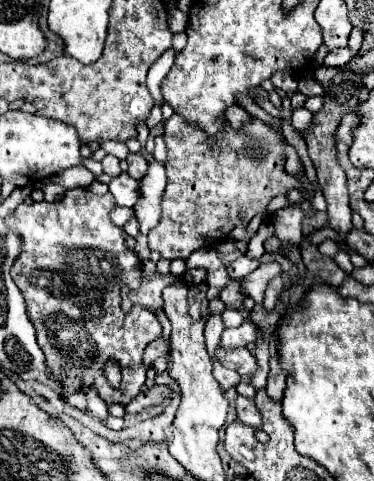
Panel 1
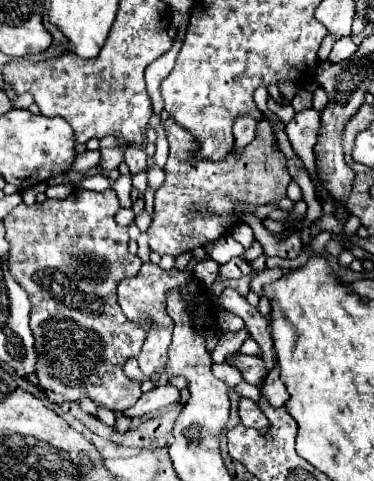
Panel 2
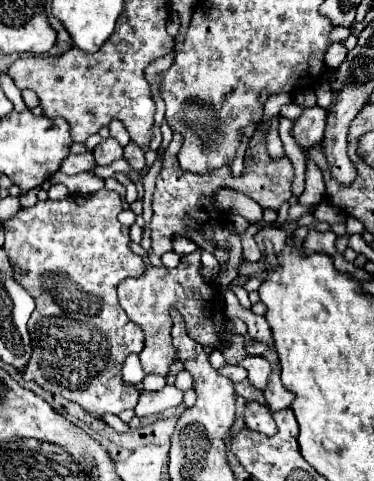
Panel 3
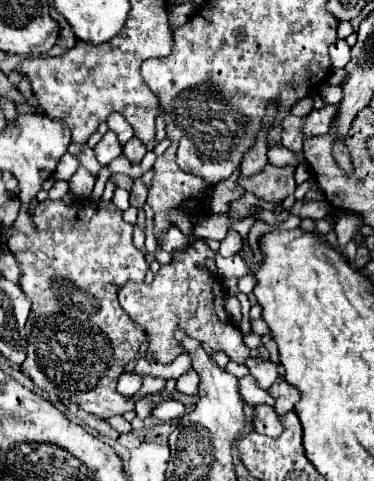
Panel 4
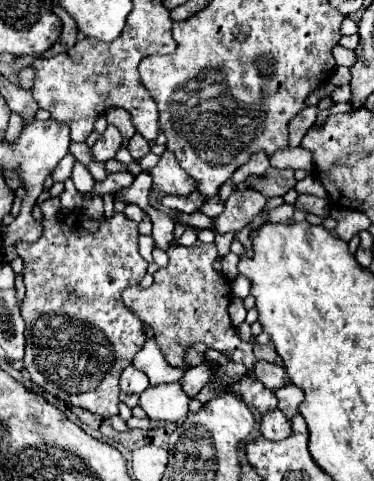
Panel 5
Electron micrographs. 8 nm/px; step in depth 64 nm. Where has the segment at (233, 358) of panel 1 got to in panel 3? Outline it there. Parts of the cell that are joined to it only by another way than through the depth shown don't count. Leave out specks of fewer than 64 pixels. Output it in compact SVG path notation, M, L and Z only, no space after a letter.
M248 356L240 362L240 366L248 370L248 380L252 382L254 388L264 390L268 386L268 376L272 372L272 366L266 358L250 358Z

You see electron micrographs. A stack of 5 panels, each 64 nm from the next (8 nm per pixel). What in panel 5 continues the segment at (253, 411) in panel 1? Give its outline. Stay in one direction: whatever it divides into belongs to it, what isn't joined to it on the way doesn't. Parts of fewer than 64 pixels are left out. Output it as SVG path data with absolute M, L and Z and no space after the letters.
M280 410L264 414L260 430L262 430L262 436L268 438L268 440L284 440L284 438L290 436L288 418Z

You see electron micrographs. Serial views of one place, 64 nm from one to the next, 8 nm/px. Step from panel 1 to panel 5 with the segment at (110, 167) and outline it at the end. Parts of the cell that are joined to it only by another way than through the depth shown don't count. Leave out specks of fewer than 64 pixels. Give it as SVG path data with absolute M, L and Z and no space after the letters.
M108 124L106 132L100 134L100 138L96 140L96 144L90 148L92 150L92 158L94 162L106 162L106 160L112 160L118 152L118 146L122 142L122 134L116 126Z

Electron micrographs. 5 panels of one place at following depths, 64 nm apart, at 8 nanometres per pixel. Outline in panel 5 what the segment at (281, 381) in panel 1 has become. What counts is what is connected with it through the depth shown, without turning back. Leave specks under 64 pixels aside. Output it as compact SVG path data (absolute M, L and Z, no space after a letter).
M286 384L284 388L278 388L276 390L276 396L280 400L278 408L284 412L284 416L288 416L292 420L292 416L298 416L298 406L302 404L304 400L304 392L300 392L298 386L294 384Z

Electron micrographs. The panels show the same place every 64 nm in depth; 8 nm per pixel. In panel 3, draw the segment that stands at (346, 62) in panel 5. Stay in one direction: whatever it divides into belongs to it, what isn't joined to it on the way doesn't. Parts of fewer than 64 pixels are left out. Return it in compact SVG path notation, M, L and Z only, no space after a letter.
M332 42L328 46L328 52L326 52L326 64L330 68L338 68L340 62L344 62L346 54L348 54L348 50L346 50L346 46L342 42Z

